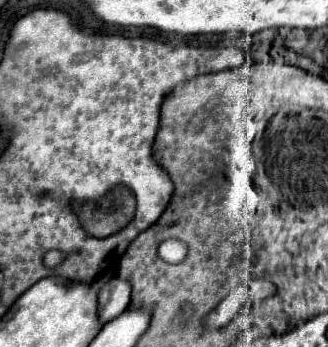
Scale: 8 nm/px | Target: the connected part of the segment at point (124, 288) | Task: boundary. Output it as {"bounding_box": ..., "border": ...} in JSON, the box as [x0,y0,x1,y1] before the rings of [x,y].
{"bounding_box":[97,278,131,324],"border":[[[111,278],[107,280],[97,296],[99,302],[99,322],[107,324],[113,318],[117,318],[117,314],[125,312],[129,306],[129,298],[131,298],[131,284],[121,280],[121,278]]]}

